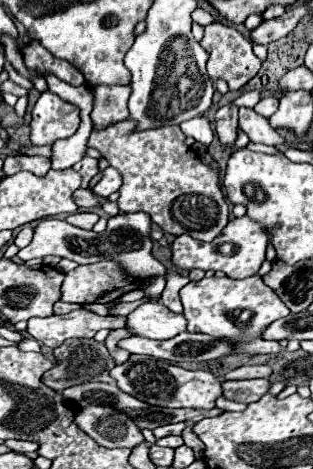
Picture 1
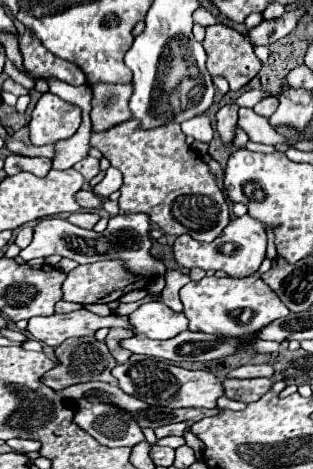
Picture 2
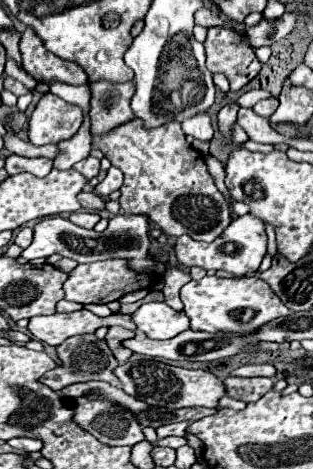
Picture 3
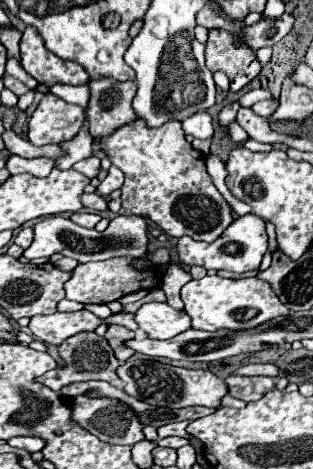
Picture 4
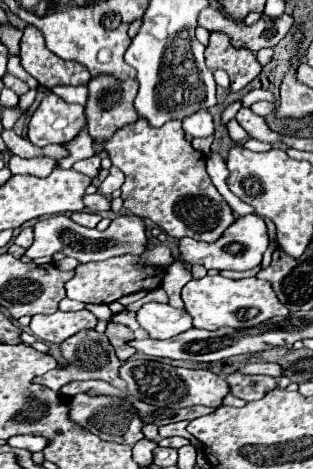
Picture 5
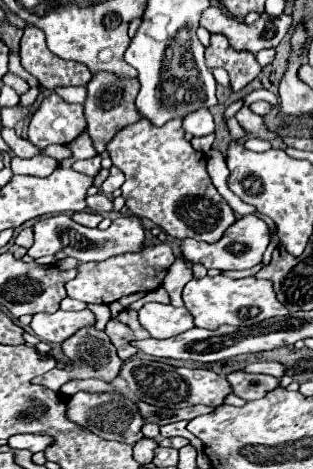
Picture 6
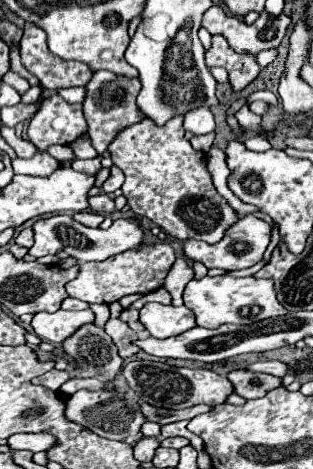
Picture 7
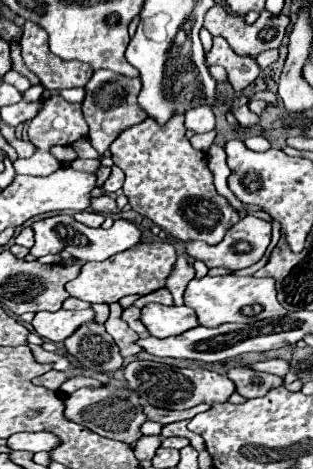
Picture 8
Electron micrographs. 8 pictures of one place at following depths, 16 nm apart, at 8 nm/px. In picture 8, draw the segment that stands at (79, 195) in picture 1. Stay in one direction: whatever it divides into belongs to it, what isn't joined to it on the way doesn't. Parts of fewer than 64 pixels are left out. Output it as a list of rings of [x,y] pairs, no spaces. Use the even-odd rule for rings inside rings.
[[[108,194],[92,198],[92,200],[90,200],[90,208],[92,208],[94,212],[102,212],[102,214],[112,214],[112,212],[120,212],[120,210],[116,208],[116,200],[114,200],[114,198],[110,198]]]

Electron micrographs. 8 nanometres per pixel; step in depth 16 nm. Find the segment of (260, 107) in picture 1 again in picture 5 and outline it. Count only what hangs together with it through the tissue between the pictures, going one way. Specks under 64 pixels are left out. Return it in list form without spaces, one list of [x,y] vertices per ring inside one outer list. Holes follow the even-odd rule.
[[[256,102],[256,104],[252,104],[250,106],[252,108],[252,112],[256,112],[258,116],[268,116],[268,114],[272,114],[276,108],[278,108],[278,102]]]

